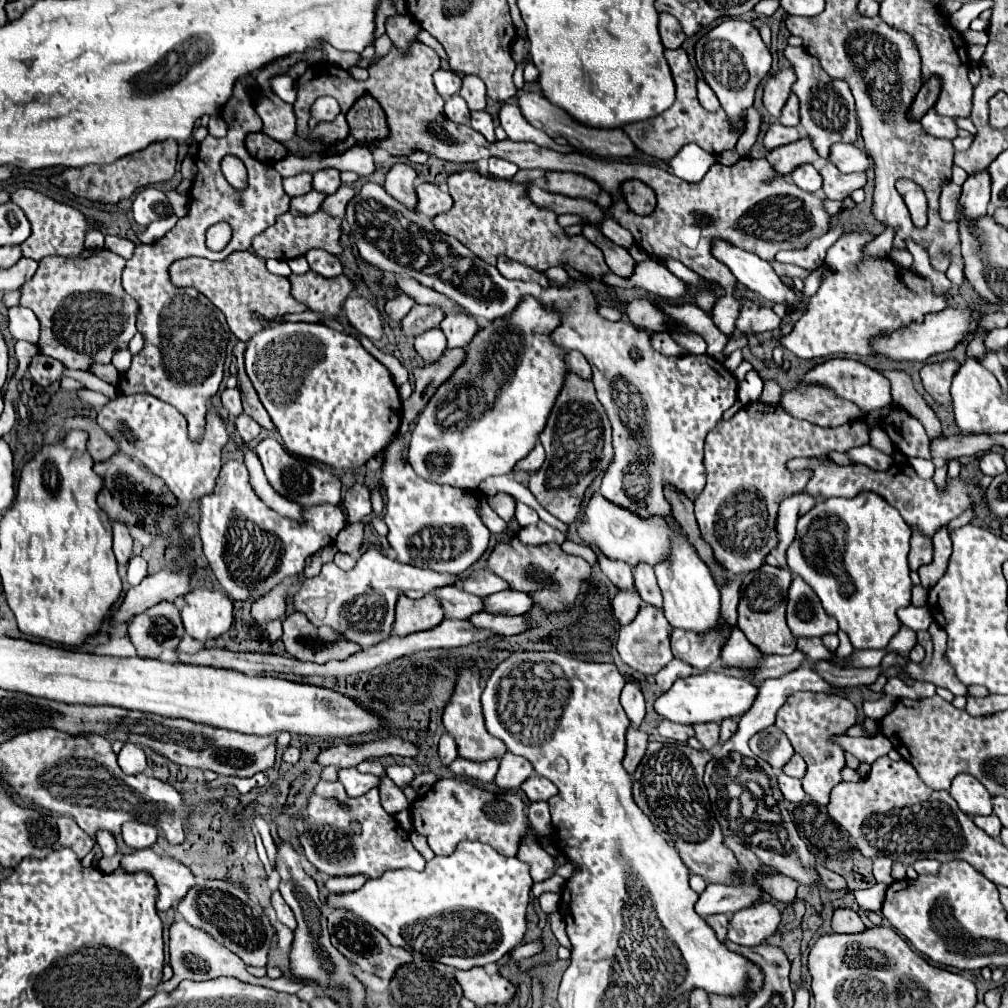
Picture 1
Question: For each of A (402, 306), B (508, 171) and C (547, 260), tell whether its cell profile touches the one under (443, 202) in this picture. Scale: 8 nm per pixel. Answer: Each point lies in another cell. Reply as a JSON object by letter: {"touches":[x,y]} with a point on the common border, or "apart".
{"A":"apart","B":"apart","C":{"touches":[450,208]}}

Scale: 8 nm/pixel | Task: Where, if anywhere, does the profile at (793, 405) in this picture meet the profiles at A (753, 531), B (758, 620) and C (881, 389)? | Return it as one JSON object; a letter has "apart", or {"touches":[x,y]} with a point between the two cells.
{"A":{"touches":[814,424]},"B":"apart","C":{"touches":[836,394]}}

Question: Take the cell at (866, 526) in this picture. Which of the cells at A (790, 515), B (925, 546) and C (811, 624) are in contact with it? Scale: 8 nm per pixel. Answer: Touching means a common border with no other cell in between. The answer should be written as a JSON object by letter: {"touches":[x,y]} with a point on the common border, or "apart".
{"A":{"touches":[796,526]},"B":{"touches":[909,550]},"C":{"touches":[817,599]}}

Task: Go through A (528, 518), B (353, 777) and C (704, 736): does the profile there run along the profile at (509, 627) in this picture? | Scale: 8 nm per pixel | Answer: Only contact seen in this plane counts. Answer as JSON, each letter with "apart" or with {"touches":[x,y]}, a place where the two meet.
{"A":"apart","B":"apart","C":"apart"}

